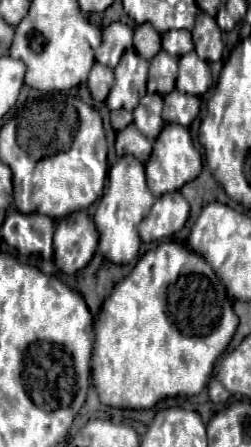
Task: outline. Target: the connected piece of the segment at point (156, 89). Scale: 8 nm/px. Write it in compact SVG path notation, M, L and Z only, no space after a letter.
M159 51L151 59L151 69L149 69L149 83L147 91L149 93L159 93L167 95L169 91L175 89L175 79L177 79L178 59L171 57L165 51Z

